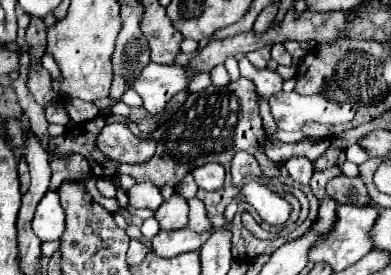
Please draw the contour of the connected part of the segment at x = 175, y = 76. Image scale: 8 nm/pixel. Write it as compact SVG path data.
M151 63L147 65L147 69L143 69L143 73L139 73L139 81L135 81L135 85L131 85L133 91L137 91L143 99L143 107L157 115L159 111L165 109L167 101L187 89L189 79L195 75L195 71L185 71L185 69L177 69L175 65L157 65Z

